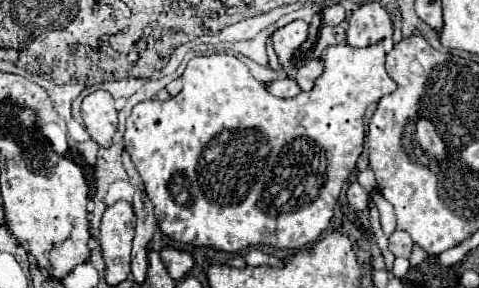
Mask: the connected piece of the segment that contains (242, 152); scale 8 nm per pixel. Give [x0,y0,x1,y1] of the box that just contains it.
[125,43,395,253]

